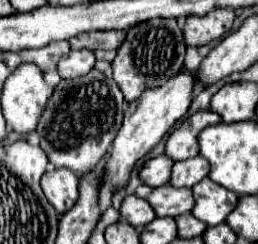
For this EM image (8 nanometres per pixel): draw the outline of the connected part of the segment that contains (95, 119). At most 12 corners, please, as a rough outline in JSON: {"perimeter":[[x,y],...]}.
{"perimeter":[[110,73],[60,81],[36,127],[78,177],[108,153],[124,97]]}

